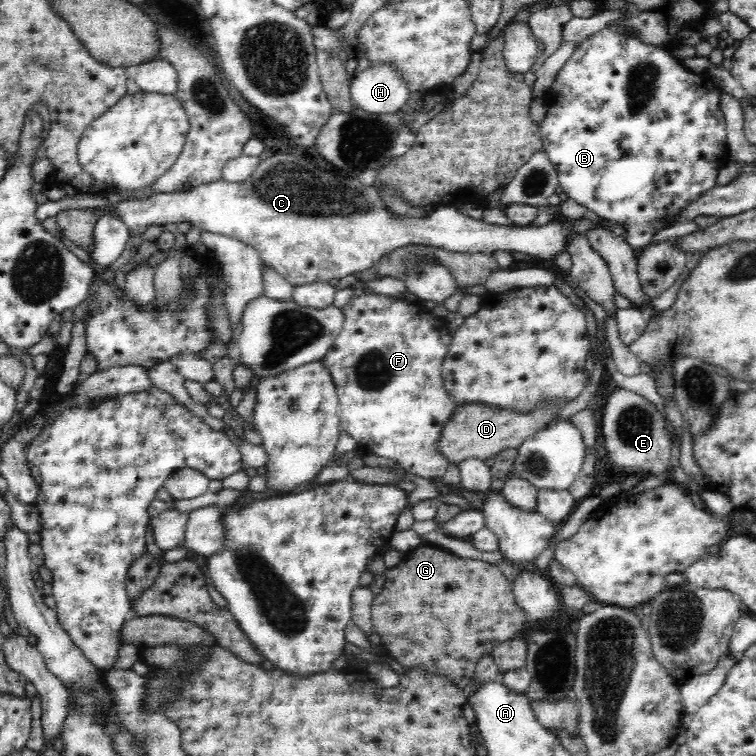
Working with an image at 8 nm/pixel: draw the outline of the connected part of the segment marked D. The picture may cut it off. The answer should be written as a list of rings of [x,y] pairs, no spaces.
[[[484,403],[460,405],[444,422],[440,437],[436,440],[436,451],[442,453],[449,463],[454,463],[456,466],[468,459],[484,461],[496,457],[502,450],[520,446],[528,437],[544,429],[556,416],[556,412],[558,412],[556,404],[538,407],[532,412],[508,411]]]

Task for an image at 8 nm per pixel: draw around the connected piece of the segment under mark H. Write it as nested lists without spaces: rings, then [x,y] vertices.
[[[390,63],[370,65],[354,76],[349,85],[353,105],[372,115],[396,113],[408,100],[406,79],[402,79]]]

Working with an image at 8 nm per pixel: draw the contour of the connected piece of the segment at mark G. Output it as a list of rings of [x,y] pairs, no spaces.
[[[423,542],[418,548],[413,551],[408,551],[403,554],[402,559],[395,567],[388,567],[385,572],[383,588],[380,588],[380,592],[376,592],[374,598],[372,598],[371,615],[373,632],[376,632],[381,638],[381,644],[383,648],[387,650],[397,666],[409,667],[410,665],[422,665],[424,671],[432,673],[432,675],[444,675],[448,679],[452,680],[452,683],[456,684],[461,691],[466,691],[466,688],[470,686],[472,682],[472,676],[475,672],[475,666],[482,657],[490,657],[492,651],[502,641],[510,641],[518,630],[526,626],[531,626],[526,622],[526,615],[524,615],[524,609],[520,608],[515,601],[515,594],[513,593],[513,586],[506,579],[506,576],[498,567],[488,562],[472,559],[463,558],[450,553],[436,545],[427,544]]]

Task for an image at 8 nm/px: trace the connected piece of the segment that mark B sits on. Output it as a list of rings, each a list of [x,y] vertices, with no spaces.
[[[604,26],[602,30],[584,38],[575,47],[570,58],[558,70],[552,86],[545,93],[544,100],[548,109],[544,119],[539,123],[542,147],[545,154],[548,155],[549,162],[556,169],[559,185],[562,186],[569,198],[582,204],[582,206],[586,206],[590,215],[595,215],[604,221],[610,221],[611,224],[622,227],[627,244],[634,250],[641,249],[651,242],[652,237],[657,232],[678,223],[680,212],[688,204],[712,190],[717,185],[718,170],[729,162],[725,116],[721,109],[721,91],[710,76],[705,73],[692,72],[670,52],[654,48],[651,44],[643,44],[641,40],[635,38],[630,40],[629,36],[618,31],[616,26]]]

